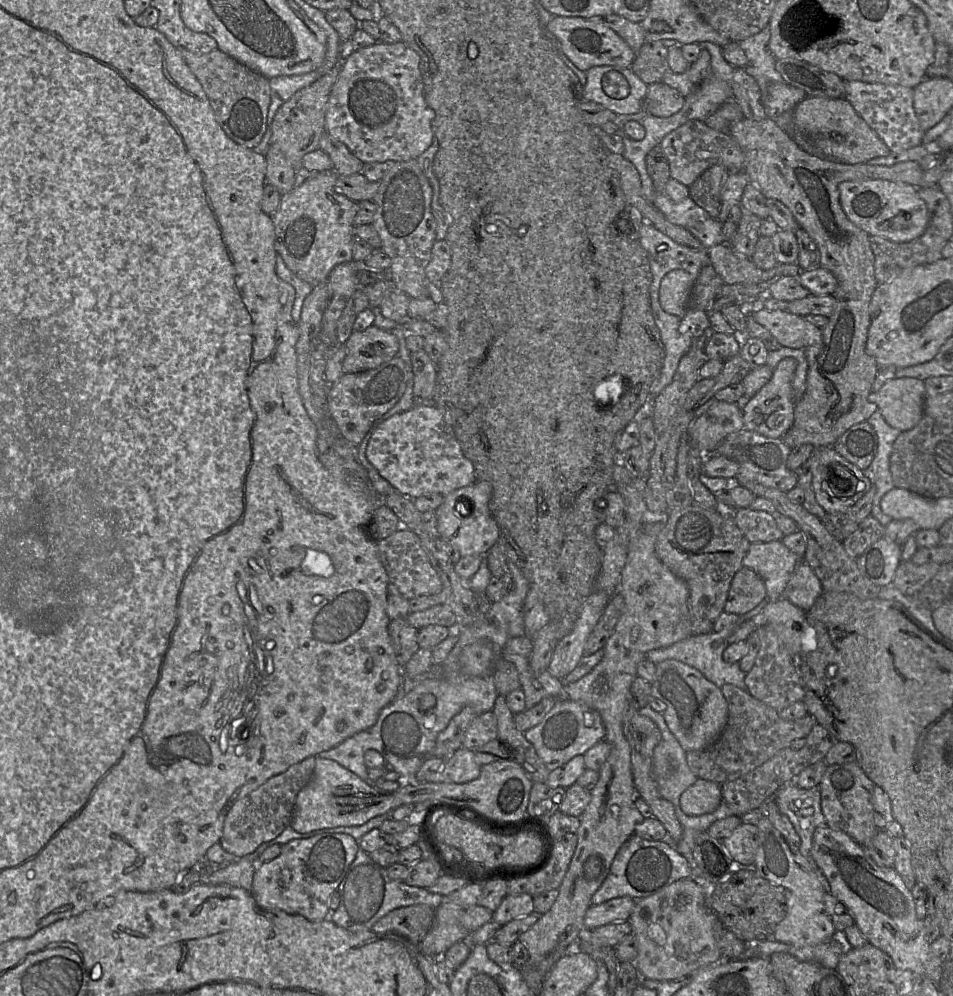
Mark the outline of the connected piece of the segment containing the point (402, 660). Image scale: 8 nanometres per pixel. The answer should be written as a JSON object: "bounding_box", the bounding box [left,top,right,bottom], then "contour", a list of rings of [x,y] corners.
{"bounding_box":[388,618,420,667],"contour":[[[406,618],[392,619],[388,626],[391,643],[399,664],[404,667],[420,648],[417,629],[408,624]]]}

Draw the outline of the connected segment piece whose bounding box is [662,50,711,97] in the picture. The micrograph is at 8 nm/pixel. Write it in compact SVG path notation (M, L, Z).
M702 50L698 59L690 64L684 73L674 73L667 70L662 82L678 90L684 97L690 96L710 72L710 54Z

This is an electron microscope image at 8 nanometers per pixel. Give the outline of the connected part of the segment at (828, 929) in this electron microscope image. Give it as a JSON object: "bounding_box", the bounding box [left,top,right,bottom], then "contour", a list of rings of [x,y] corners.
{"bounding_box":[746,816,839,947],"contour":[[[766,816],[746,820],[753,822],[759,833],[753,869],[769,883],[783,887],[787,894],[787,914],[775,928],[772,938],[794,947],[815,947],[839,936],[825,911],[825,891],[814,872],[812,860],[802,856],[797,847],[790,847]]]}

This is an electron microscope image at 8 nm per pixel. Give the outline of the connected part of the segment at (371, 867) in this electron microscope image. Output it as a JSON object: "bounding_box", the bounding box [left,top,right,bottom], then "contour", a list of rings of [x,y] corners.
{"bounding_box":[329,848,443,932],"contour":[[[361,848],[337,890],[340,893],[340,904],[331,912],[329,918],[336,925],[351,932],[371,930],[378,920],[396,908],[425,904],[436,909],[443,900],[443,895],[430,892],[427,888],[392,879],[387,869],[375,862],[369,853]]]}

